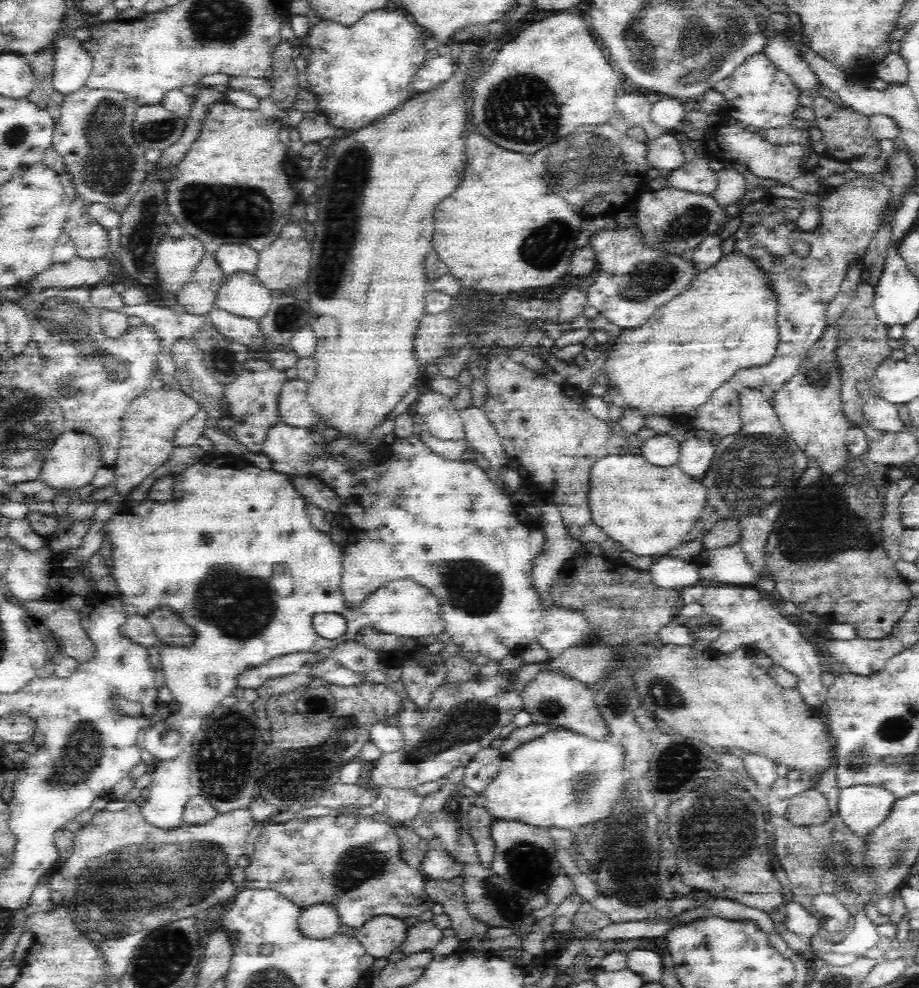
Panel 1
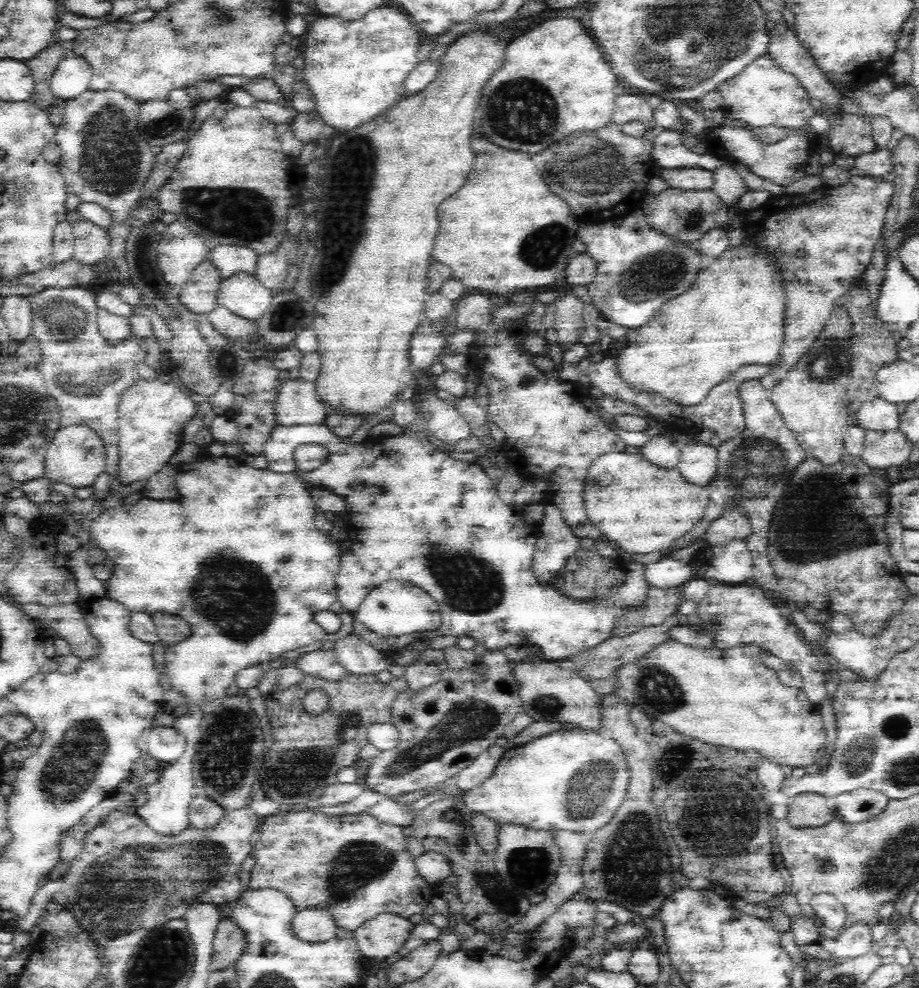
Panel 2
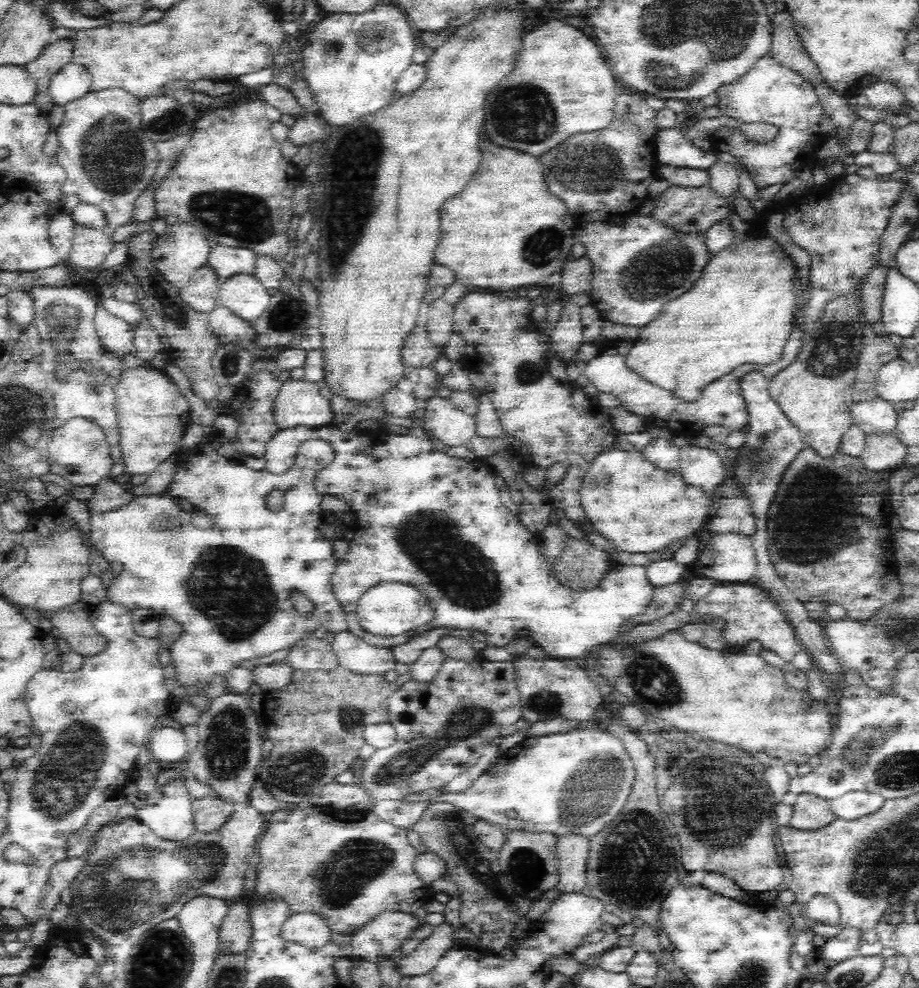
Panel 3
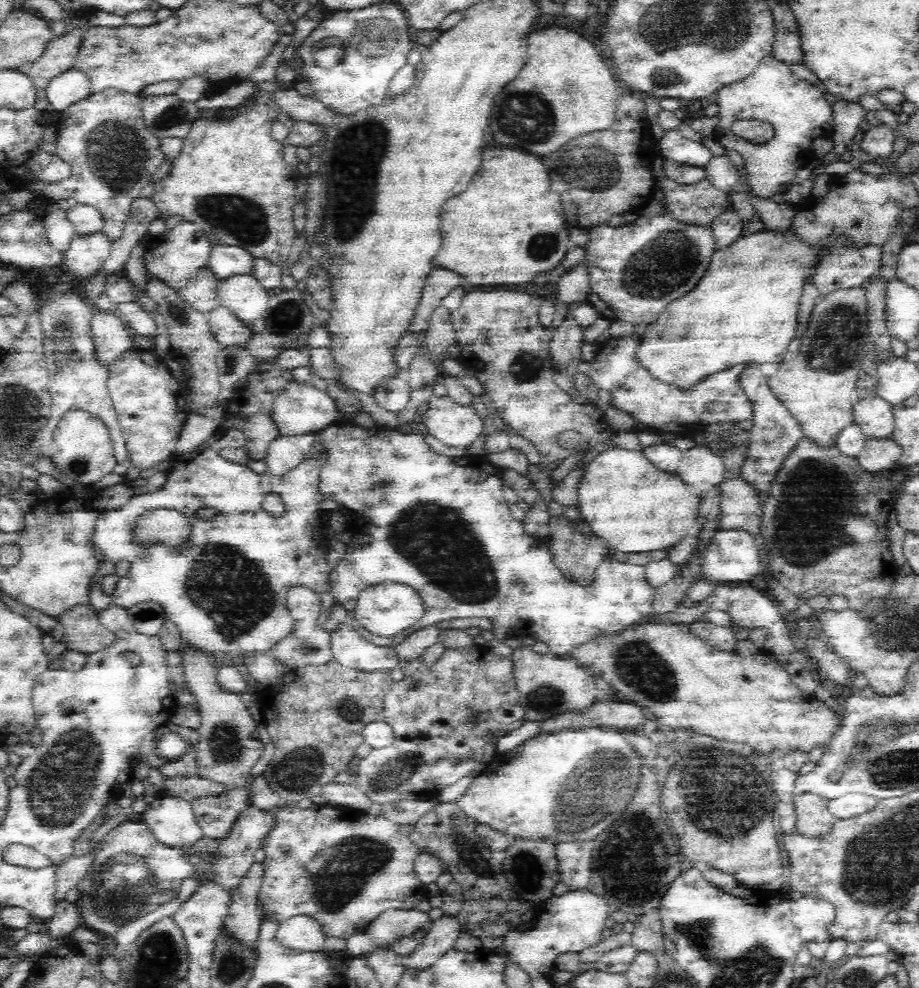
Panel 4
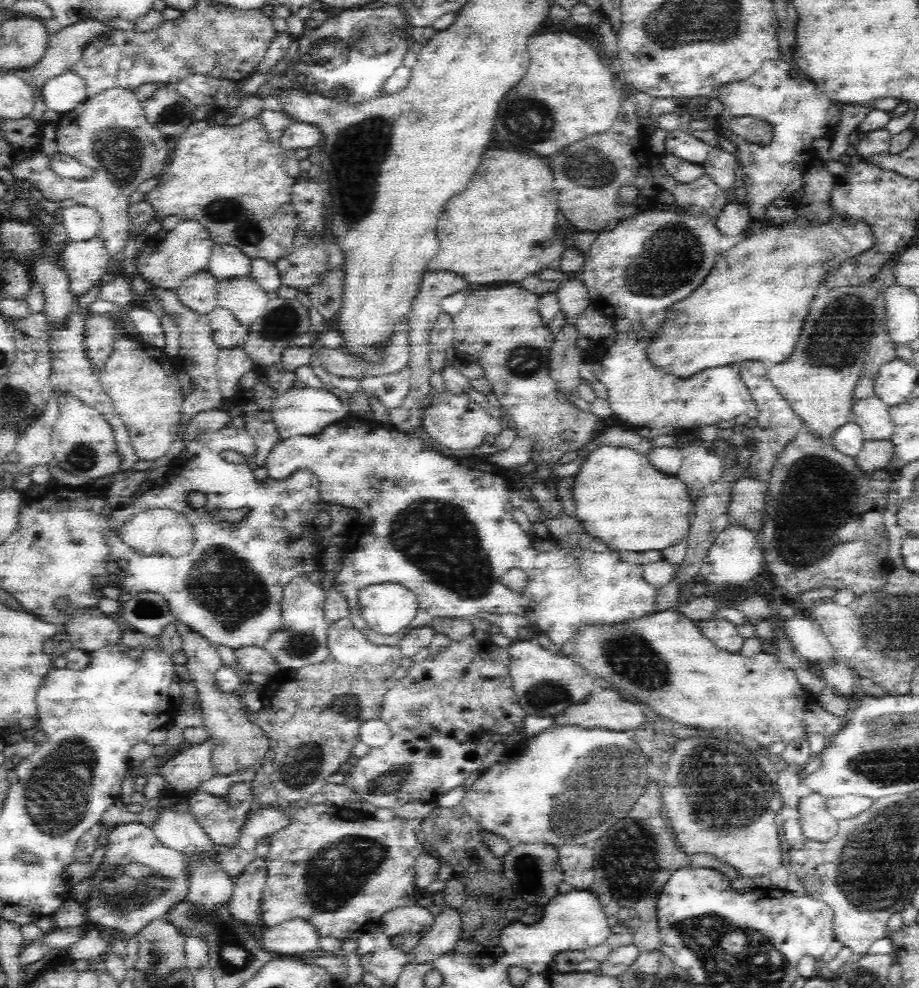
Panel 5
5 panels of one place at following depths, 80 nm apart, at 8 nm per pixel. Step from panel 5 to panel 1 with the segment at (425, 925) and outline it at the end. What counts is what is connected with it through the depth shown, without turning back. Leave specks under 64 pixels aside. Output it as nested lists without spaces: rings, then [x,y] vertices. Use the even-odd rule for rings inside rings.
[[[381,914],[357,928],[355,940],[370,957],[387,958],[402,946],[407,938],[408,928],[403,919]]]

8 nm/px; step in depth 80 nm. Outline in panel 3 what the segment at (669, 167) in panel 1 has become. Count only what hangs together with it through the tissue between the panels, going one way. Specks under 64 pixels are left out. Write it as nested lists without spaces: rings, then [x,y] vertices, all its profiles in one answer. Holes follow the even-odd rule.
[[[675,128],[657,131],[655,158],[657,164],[694,167],[702,170],[707,170],[717,159],[712,152],[694,146],[692,141],[686,139],[686,136]]]

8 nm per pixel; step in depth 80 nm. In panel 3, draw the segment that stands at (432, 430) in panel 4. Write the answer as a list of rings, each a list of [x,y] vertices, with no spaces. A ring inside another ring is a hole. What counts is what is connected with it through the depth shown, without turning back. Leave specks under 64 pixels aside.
[[[434,396],[426,403],[425,415],[419,423],[446,446],[467,446],[477,435],[476,421],[473,415],[456,407],[449,399]]]

